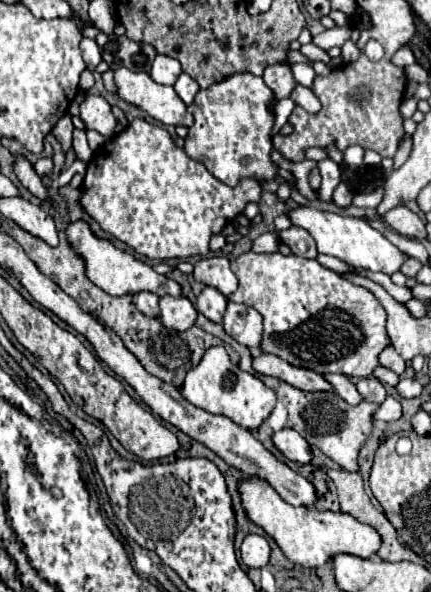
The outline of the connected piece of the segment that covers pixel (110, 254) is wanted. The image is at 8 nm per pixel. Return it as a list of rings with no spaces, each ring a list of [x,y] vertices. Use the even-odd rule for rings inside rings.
[[[83,220],[69,222],[69,226],[67,226],[67,238],[73,244],[75,252],[81,258],[85,258],[89,280],[93,284],[97,284],[99,288],[103,288],[107,294],[111,294],[111,296],[123,296],[123,294],[137,294],[137,292],[147,290],[147,292],[155,292],[159,296],[165,296],[165,294],[181,296],[181,286],[175,280],[157,274],[151,266],[135,260],[131,254],[127,254],[123,250],[117,250],[111,242],[93,236],[91,230],[89,230],[89,226],[87,226],[87,222],[83,222]]]

